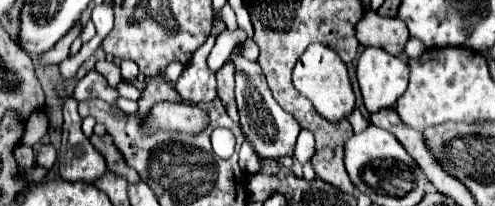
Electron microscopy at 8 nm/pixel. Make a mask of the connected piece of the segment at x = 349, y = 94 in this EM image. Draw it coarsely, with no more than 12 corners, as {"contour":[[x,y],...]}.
{"contour":[[312,43],[294,67],[294,87],[328,121],[354,109],[348,69]]}

